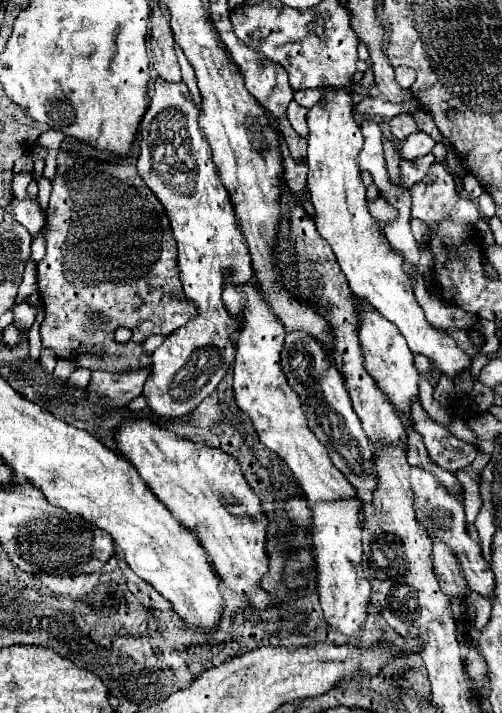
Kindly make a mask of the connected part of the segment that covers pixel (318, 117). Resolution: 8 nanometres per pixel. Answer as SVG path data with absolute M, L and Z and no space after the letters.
M328 88L322 98L308 108L308 190L316 210L314 222L318 234L332 246L350 290L376 308L386 320L398 326L412 354L422 354L452 382L460 372L470 370L472 358L458 348L456 340L444 330L434 328L416 302L412 282L404 272L402 258L392 250L380 232L378 222L368 212L366 188L360 178L358 154L364 138L354 120L354 102L350 92Z

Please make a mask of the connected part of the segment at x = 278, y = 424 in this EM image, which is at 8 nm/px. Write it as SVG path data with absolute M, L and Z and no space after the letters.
M226 280L222 300L230 316L236 316L236 320L240 322L238 330L230 336L236 348L234 362L236 404L252 420L252 426L256 428L260 442L272 452L276 452L288 464L288 468L294 472L300 488L304 490L306 498L312 504L358 498L354 486L348 484L348 480L338 468L334 468L326 448L310 432L306 414L302 410L302 402L298 394L290 388L280 368L282 344L286 338L284 324L278 320L278 316L274 316L268 302L262 298L260 290L252 282L234 284L232 280Z

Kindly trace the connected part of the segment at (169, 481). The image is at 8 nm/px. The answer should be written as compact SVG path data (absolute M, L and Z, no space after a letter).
M136 420L120 428L116 442L158 500L206 548L208 560L224 584L234 592L244 590L256 610L268 608L270 598L260 588L260 578L268 572L264 550L268 518L262 512L262 502L242 478L238 460L222 450L182 440L150 420Z

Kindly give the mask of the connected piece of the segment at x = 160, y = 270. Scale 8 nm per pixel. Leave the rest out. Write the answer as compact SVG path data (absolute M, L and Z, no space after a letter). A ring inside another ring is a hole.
M58 152L58 172L52 182L52 196L50 196L50 208L48 208L48 238L46 238L46 256L38 262L36 266L36 276L38 276L38 292L44 304L44 320L40 324L40 336L42 336L42 346L50 350L56 358L62 360L76 360L78 368L88 368L88 370L106 370L106 372L130 372L130 370L140 370L140 368L150 368L150 356L144 354L142 342L152 336L152 334L164 334L168 336L170 332L178 330L182 324L190 320L194 314L194 308L186 304L186 298L182 296L182 284L180 284L180 272L178 272L178 262L176 262L176 244L172 238L170 222L168 216L150 192L150 188L144 184L144 180L138 176L136 166L132 164L104 164L96 160L82 160L78 156L70 156L68 152ZM116 328L128 328L132 332L132 338L126 344L118 344L114 340ZM128 346L130 350L126 354L120 354L120 348Z

